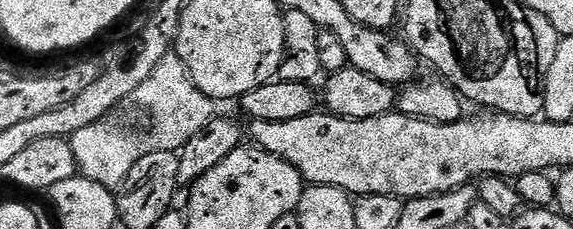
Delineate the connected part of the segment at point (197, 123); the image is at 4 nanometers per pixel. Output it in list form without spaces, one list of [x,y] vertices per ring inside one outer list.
[[[176,52],[159,60],[159,68],[155,68],[155,72],[151,72],[151,76],[147,76],[139,88],[135,88],[131,105],[141,110],[143,117],[149,118],[149,127],[142,134],[135,123],[114,117],[91,124],[91,128],[83,128],[69,139],[80,177],[95,180],[95,184],[103,184],[111,191],[116,191],[124,184],[127,172],[135,168],[143,155],[156,150],[180,151],[187,140],[191,140],[191,136],[195,136],[195,132],[199,132],[215,116],[213,99],[203,96],[203,92],[195,88],[195,80],[191,80],[183,60],[179,60]]]

